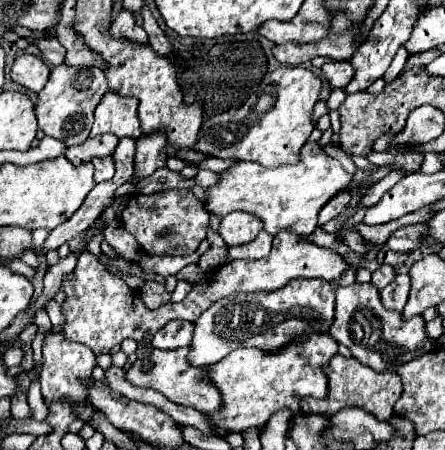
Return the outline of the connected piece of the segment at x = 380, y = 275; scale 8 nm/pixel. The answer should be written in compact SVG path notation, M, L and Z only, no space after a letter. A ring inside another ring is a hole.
M381 264L381 266L373 272L371 282L373 282L379 290L383 290L389 282L393 282L393 278L395 278L395 268L393 268L391 264Z

